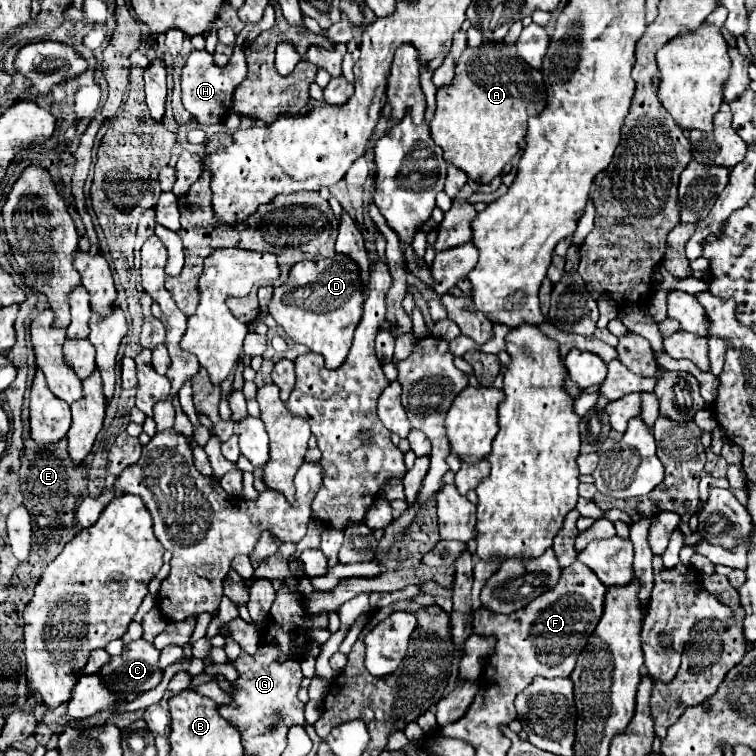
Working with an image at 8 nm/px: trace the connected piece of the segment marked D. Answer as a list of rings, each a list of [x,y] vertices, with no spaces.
[[[342,258],[340,262],[298,262],[292,266],[288,280],[274,290],[268,312],[292,342],[304,344],[312,352],[322,354],[326,366],[336,370],[344,364],[352,346],[364,296],[364,290],[360,290],[360,274],[356,274],[356,266],[352,266],[348,258]]]

